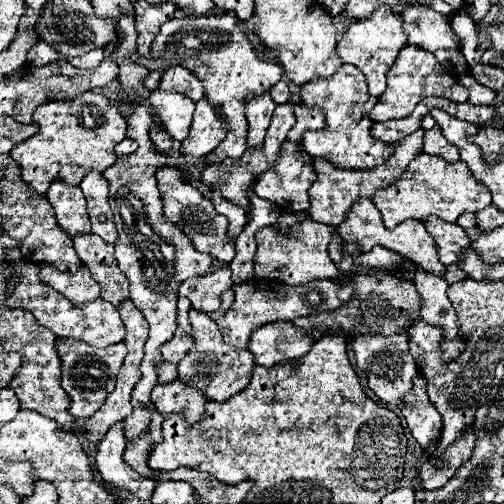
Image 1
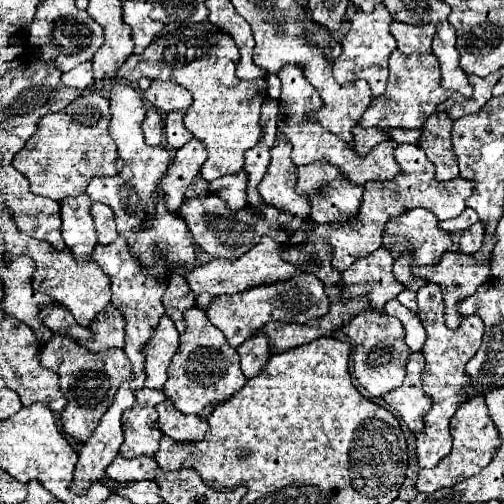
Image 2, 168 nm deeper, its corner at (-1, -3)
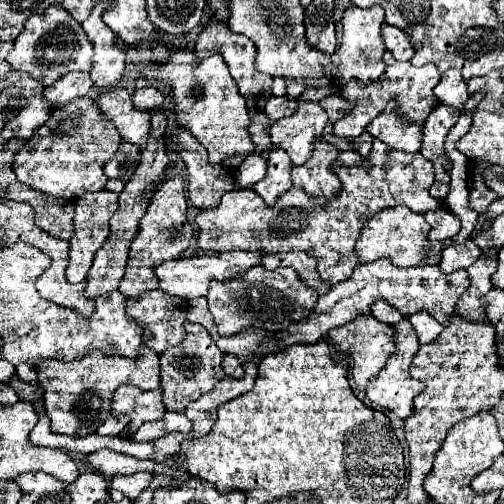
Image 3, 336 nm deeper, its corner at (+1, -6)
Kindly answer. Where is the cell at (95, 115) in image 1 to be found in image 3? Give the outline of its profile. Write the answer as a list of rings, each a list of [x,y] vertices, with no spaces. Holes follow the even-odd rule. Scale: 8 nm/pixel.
[[[80,98],[50,112],[50,118],[16,154],[14,174],[22,184],[34,190],[76,200],[84,192],[98,192],[104,188],[106,176],[102,168],[116,154],[118,144],[118,130],[94,110],[94,100]]]

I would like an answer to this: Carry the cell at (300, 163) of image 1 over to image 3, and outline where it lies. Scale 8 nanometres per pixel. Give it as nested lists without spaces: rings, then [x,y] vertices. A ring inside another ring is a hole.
[[[274,148],[268,152],[266,164],[268,164],[266,176],[254,186],[254,190],[260,198],[264,198],[268,206],[272,206],[282,192],[292,188],[292,178],[290,178],[292,160],[282,148]]]

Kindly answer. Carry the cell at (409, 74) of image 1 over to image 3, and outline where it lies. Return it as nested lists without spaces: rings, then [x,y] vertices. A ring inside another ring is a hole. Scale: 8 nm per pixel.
[[[386,50],[384,52],[384,74],[382,78],[378,78],[378,82],[370,82],[370,84],[362,84],[358,80],[350,80],[346,86],[340,88],[340,96],[348,102],[352,102],[352,110],[334,122],[334,134],[338,138],[356,138],[364,132],[364,128],[386,108],[386,104],[390,100],[400,104],[400,114],[406,116],[408,120],[426,120],[430,110],[434,110],[434,106],[438,104],[436,96],[434,96],[434,86],[440,82],[440,72],[434,64],[426,64],[422,68],[412,66],[410,62],[398,62],[394,60],[394,56]]]

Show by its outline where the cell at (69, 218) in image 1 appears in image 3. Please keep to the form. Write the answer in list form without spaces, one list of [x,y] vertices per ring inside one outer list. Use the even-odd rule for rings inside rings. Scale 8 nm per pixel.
[[[108,190],[86,192],[80,198],[76,198],[76,232],[70,238],[70,258],[68,258],[68,268],[66,268],[68,282],[78,284],[86,280],[88,270],[92,266],[92,258],[108,236],[108,222],[112,214],[116,212],[116,208],[118,208],[118,194],[108,192]]]

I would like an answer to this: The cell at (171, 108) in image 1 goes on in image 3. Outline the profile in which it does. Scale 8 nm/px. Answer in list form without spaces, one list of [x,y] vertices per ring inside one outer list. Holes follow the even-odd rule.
[[[188,130],[172,134],[174,152],[188,168],[188,198],[198,210],[216,208],[220,198],[234,190],[234,176],[220,164],[210,164],[204,146]]]

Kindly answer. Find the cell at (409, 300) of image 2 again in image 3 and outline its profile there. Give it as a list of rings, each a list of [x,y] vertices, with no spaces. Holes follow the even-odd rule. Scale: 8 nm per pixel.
[[[420,310],[416,314],[410,316],[410,322],[414,326],[414,330],[418,332],[418,340],[420,344],[430,344],[436,340],[436,336],[442,332],[442,324],[436,322],[430,314],[426,314],[426,310]]]

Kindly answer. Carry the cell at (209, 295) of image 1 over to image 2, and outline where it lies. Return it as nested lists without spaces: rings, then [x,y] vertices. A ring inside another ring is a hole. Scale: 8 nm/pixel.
[[[172,273],[170,281],[168,281],[168,287],[164,291],[162,303],[164,303],[166,315],[172,319],[177,331],[182,335],[186,330],[183,312],[184,309],[196,305],[196,293],[188,287],[184,277],[180,277],[178,273]]]

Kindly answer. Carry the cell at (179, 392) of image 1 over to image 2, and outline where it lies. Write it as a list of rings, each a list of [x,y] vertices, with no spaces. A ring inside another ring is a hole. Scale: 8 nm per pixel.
[[[164,399],[156,407],[158,423],[164,435],[176,441],[202,441],[208,431],[208,421],[200,415],[184,415],[174,407],[172,399]]]

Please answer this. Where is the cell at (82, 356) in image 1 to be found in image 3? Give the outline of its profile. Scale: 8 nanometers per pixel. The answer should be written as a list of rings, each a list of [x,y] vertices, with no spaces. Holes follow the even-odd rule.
[[[90,350],[76,362],[46,360],[36,368],[36,372],[40,386],[44,386],[44,408],[52,420],[52,432],[68,436],[94,434],[98,426],[110,416],[112,394],[118,386],[132,384],[140,390],[154,390],[160,386],[158,354],[154,350],[150,350],[150,358],[140,356],[138,360],[124,356],[106,356],[100,350]]]

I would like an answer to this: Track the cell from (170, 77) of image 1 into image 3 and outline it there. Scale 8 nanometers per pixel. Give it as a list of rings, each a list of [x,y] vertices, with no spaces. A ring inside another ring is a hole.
[[[142,88],[142,90],[134,90],[132,94],[132,106],[136,110],[152,110],[152,108],[160,108],[166,102],[166,96],[156,90],[156,88]]]

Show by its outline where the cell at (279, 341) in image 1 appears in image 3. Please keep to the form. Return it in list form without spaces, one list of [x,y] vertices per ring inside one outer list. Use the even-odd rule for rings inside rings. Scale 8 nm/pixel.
[[[230,354],[222,356],[222,370],[226,372],[226,376],[232,376],[232,378],[242,378],[242,374],[244,374],[238,358],[230,358]]]

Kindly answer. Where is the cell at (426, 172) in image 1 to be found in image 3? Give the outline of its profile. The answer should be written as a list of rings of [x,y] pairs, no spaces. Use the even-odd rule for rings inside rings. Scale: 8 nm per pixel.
[[[374,140],[372,150],[368,156],[364,156],[364,162],[360,166],[342,166],[338,162],[332,164],[332,170],[342,182],[340,192],[328,200],[326,204],[318,204],[308,192],[302,188],[292,186],[288,192],[280,196],[280,202],[274,206],[268,206],[252,188],[242,188],[234,190],[230,194],[222,196],[222,202],[214,210],[202,210],[196,216],[196,226],[198,226],[198,246],[202,250],[212,250],[212,252],[230,252],[230,250],[244,250],[244,252],[290,252],[290,250],[302,250],[308,256],[316,258],[316,270],[324,282],[330,286],[344,282],[352,276],[354,266],[358,264],[358,258],[354,254],[354,242],[358,240],[360,228],[366,220],[370,220],[378,210],[388,208],[388,206],[398,206],[404,204],[414,212],[424,214],[426,210],[436,210],[438,206],[446,208],[446,202],[438,202],[436,198],[430,198],[428,190],[434,182],[434,168],[428,158],[424,158],[420,152],[418,154],[408,154],[408,152],[398,152],[388,148],[384,142]]]

